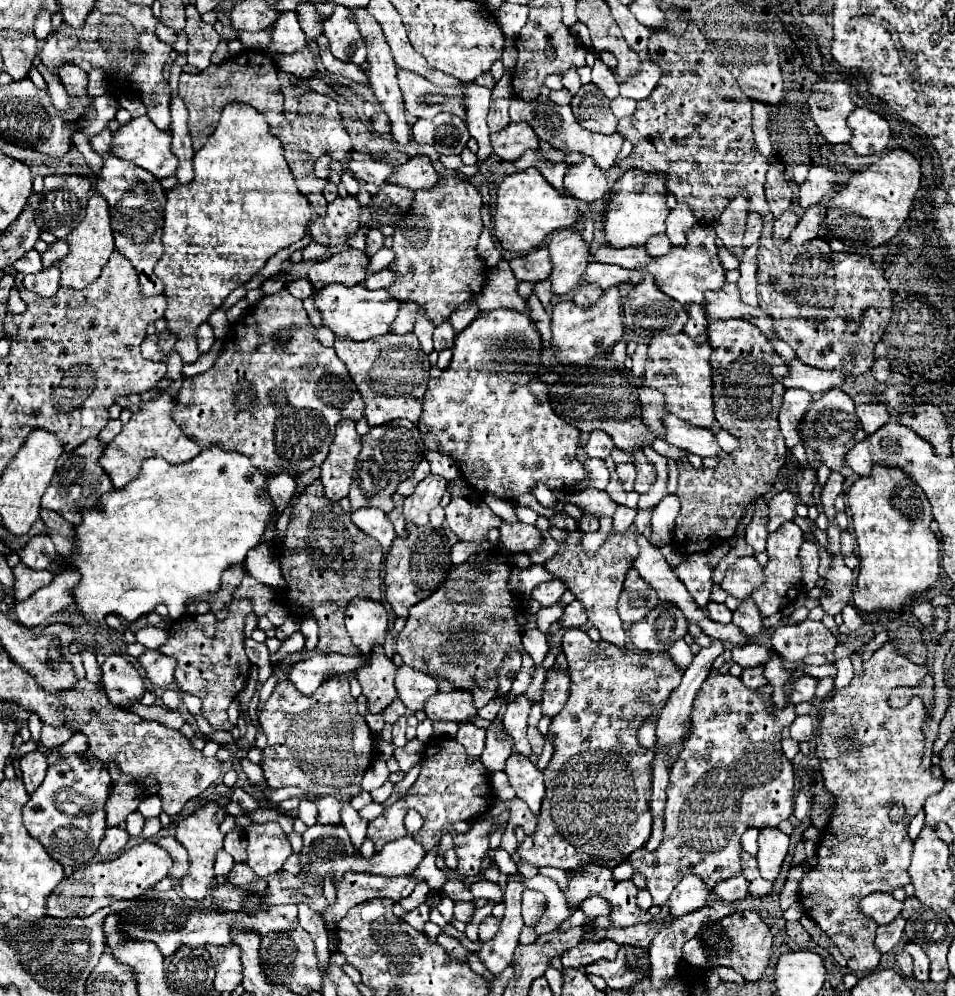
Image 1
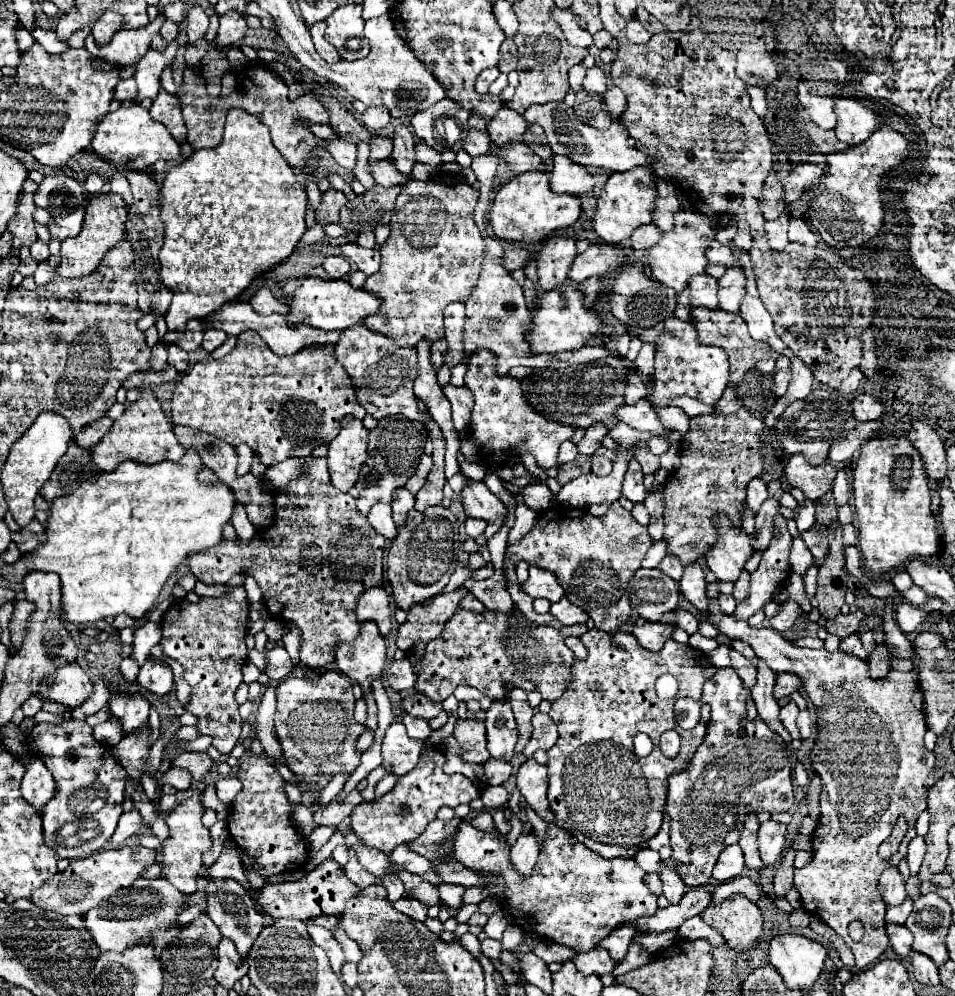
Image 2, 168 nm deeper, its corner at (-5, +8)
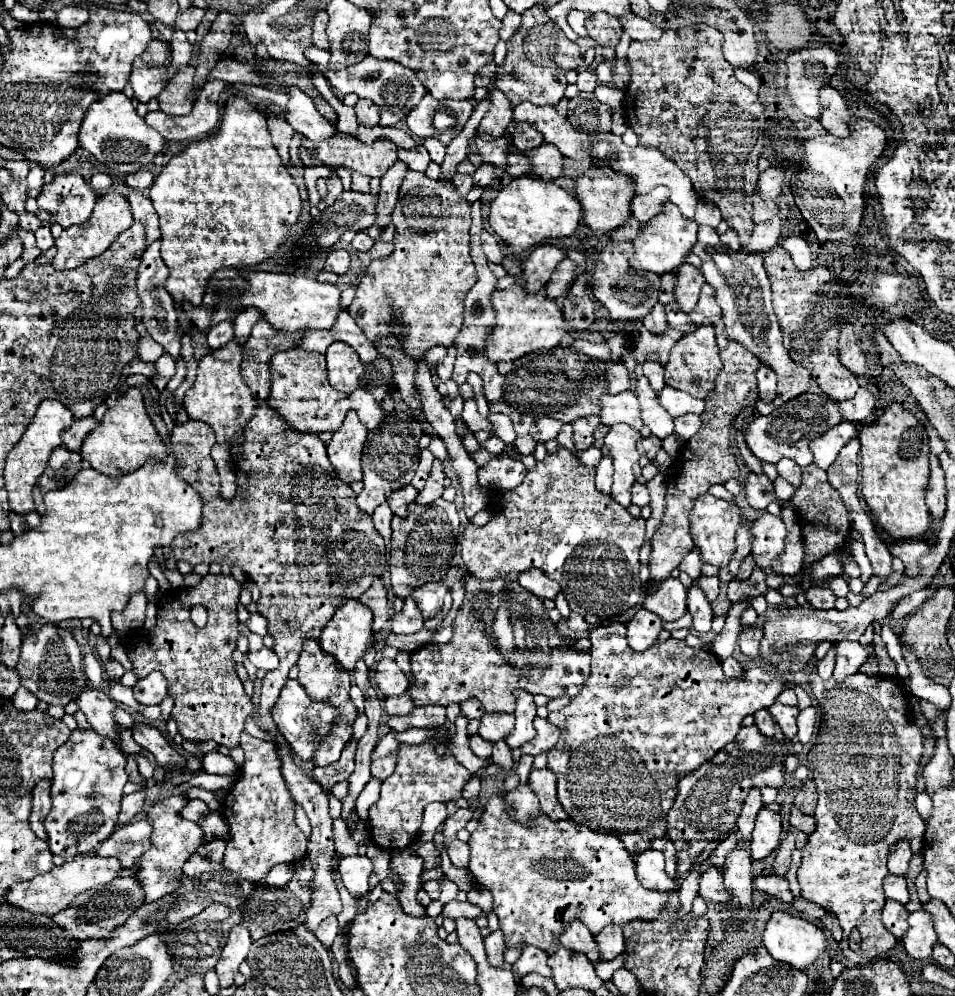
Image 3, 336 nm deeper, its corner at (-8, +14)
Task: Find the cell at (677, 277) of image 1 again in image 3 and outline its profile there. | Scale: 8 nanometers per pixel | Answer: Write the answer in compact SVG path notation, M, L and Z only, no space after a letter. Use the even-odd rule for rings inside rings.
M667 202L667 204L663 204L661 216L653 216L651 220L643 222L643 232L639 232L639 236L633 240L635 254L629 260L629 264L635 270L647 270L647 272L655 272L659 276L665 272L673 272L677 266L683 264L683 260L691 252L695 240L697 240L697 222L683 218L679 208L675 208L671 202Z

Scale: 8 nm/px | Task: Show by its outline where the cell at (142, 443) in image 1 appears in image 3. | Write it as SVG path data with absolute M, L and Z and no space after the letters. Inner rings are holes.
M129 388L115 402L115 406L111 406L105 412L103 420L99 422L99 426L93 428L85 436L79 454L81 454L81 458L85 462L91 464L91 468L95 468L101 474L111 476L111 478L137 470L149 458L157 458L157 460L165 460L167 458L167 448L165 448L163 440L157 436L155 426L151 424L151 420L147 416L145 402L141 398L141 390L139 388Z

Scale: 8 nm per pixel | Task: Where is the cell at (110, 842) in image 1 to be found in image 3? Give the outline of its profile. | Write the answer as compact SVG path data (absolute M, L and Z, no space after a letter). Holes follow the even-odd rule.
M135 792L135 794L129 794L123 798L123 804L121 804L121 814L119 814L119 822L121 824L127 824L133 820L135 814L139 814L143 810L143 800L145 800L145 792Z

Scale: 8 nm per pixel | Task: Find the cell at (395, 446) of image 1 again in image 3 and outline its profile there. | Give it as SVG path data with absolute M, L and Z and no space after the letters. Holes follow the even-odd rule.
M405 412L389 414L383 424L369 432L363 448L363 490L357 494L357 506L365 514L373 514L373 510L385 502L385 496L393 490L399 490L411 482L419 464L419 438L423 428L417 420L409 418Z

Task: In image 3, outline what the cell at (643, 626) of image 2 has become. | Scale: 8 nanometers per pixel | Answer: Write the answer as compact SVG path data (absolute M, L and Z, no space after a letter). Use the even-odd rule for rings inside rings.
M641 608L641 610L637 610L637 614L627 624L627 642L629 642L631 650L643 652L651 644L657 642L659 632L661 632L659 616Z

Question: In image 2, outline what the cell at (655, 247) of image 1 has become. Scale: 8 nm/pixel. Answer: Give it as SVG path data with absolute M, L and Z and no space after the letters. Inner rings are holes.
M648 224L648 226L640 226L632 232L630 240L628 240L628 246L632 246L634 250L646 250L646 248L652 248L658 240L660 240L660 234L662 230L654 224Z

